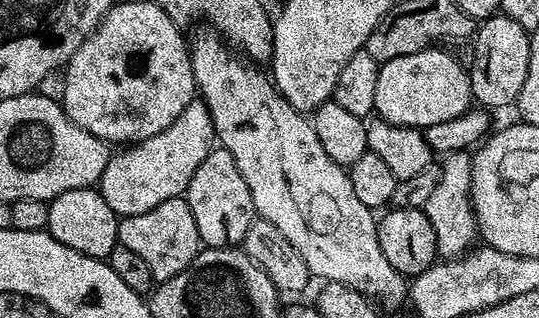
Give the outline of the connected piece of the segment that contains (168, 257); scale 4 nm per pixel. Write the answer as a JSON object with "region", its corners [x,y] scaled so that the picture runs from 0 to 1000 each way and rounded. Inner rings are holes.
{"region":[[[345,619],[306,629],[291,642],[291,654],[276,654],[276,667],[254,667],[254,679],[223,682],[221,770],[254,792],[254,805],[269,818],[289,890],[328,868],[369,802],[373,783],[365,692],[358,692]]]}

